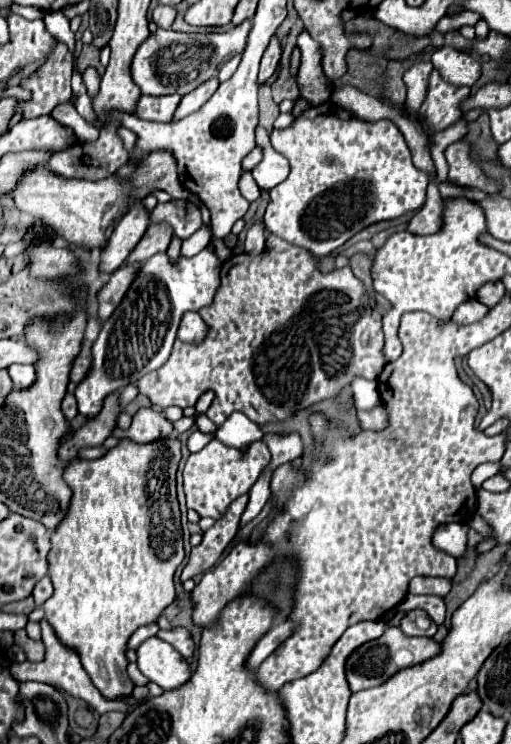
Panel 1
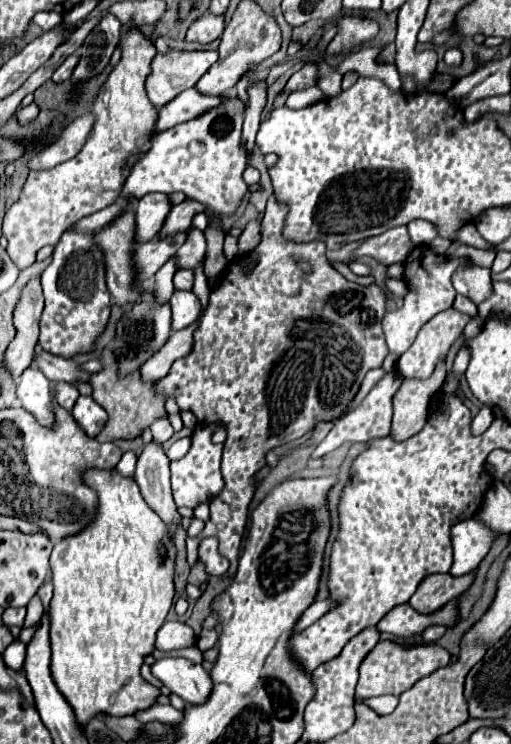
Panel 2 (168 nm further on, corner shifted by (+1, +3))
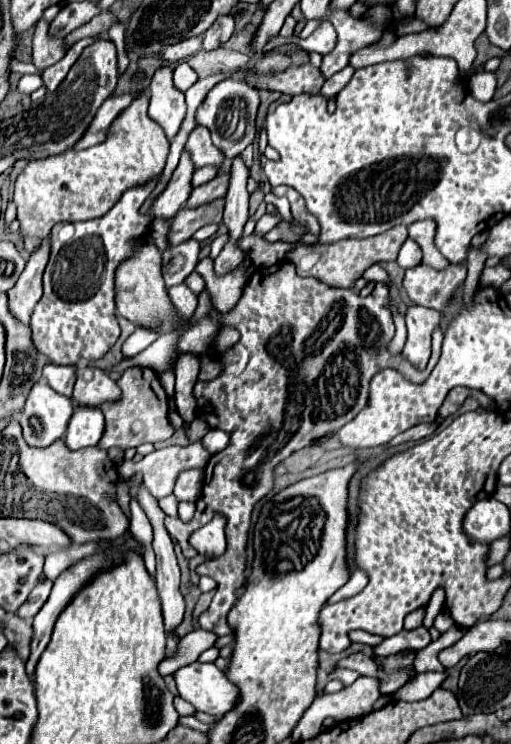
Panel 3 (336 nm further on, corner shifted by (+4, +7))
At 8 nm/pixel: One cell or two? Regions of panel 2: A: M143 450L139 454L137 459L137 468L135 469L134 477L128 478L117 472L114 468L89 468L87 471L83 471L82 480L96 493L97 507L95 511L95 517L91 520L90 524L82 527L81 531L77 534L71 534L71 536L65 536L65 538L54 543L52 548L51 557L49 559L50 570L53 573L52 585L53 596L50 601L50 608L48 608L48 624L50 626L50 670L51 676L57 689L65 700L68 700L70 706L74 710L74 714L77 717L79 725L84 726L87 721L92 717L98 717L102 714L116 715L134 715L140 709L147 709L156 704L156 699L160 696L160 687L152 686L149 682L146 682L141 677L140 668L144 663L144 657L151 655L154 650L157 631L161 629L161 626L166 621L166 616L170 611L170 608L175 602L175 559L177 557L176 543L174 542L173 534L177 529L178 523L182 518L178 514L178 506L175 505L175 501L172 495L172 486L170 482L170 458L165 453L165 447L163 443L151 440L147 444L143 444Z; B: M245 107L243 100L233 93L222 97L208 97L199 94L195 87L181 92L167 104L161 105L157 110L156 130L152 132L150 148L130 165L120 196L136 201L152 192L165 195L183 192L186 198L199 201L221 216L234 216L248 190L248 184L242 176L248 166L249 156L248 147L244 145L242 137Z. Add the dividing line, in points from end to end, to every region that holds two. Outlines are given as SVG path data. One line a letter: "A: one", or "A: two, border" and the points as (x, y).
A: two, border (134, 476), (143, 497), (159, 514), (172, 534)
B: two, border (222, 97), (220, 102), (206, 108), (190, 119), (162, 130), (156, 130)

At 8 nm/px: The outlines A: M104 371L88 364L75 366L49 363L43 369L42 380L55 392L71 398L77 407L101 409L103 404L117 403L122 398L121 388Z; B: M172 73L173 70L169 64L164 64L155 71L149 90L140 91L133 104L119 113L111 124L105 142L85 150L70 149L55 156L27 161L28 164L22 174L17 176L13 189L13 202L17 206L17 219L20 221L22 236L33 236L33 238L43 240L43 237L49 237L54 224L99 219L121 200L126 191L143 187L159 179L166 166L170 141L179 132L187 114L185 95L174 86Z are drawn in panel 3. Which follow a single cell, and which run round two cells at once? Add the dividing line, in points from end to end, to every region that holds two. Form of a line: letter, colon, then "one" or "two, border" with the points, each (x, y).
A: two, border (76, 366), (76, 379), (70, 393), (71, 397)
B: two, border (147, 91), (147, 115), (162, 128), (169, 141)

